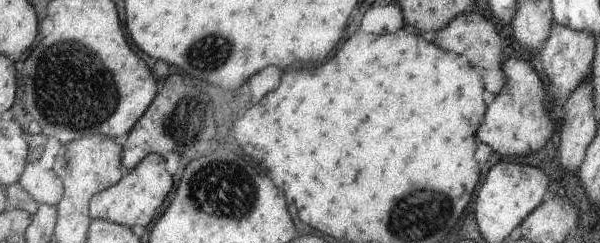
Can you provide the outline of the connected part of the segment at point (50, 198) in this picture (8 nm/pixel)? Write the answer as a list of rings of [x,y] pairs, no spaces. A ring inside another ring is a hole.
[[[38,161],[27,164],[17,182],[35,199],[38,205],[46,204],[56,207],[61,200],[62,181],[53,173],[52,169],[43,169]]]

